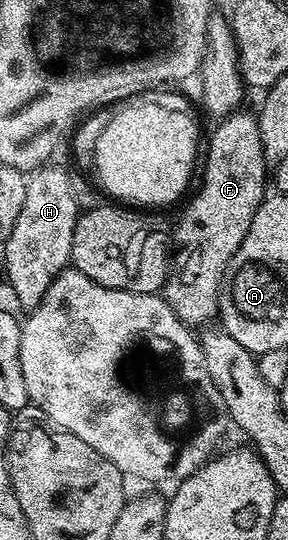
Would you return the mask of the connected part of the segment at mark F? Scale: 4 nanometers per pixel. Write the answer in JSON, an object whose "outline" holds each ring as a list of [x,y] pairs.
{"outline":[[[241,109],[217,122],[220,124],[208,143],[208,160],[204,163],[204,184],[201,185],[200,192],[189,201],[188,208],[176,227],[176,235],[174,231],[174,239],[184,243],[184,252],[177,259],[175,256],[174,266],[169,270],[168,280],[162,288],[162,297],[168,302],[172,312],[189,325],[208,325],[211,324],[208,323],[211,319],[213,322],[217,318],[222,288],[226,283],[228,262],[232,260],[234,253],[238,253],[250,229],[250,221],[254,221],[258,205],[266,198],[264,182],[269,182],[270,164],[264,159],[262,133],[258,131],[256,115],[247,115],[246,111]]]}

